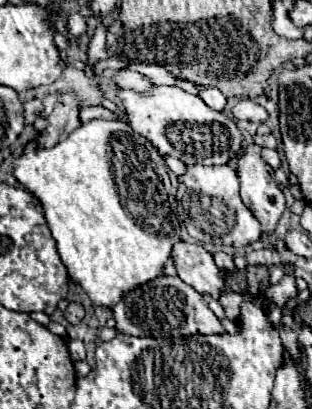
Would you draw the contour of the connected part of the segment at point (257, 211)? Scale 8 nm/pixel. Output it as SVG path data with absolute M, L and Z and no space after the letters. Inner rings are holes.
M251 144L239 156L239 182L243 204L259 220L263 236L271 236L285 210L285 196L271 174L271 166L261 158L261 148Z

